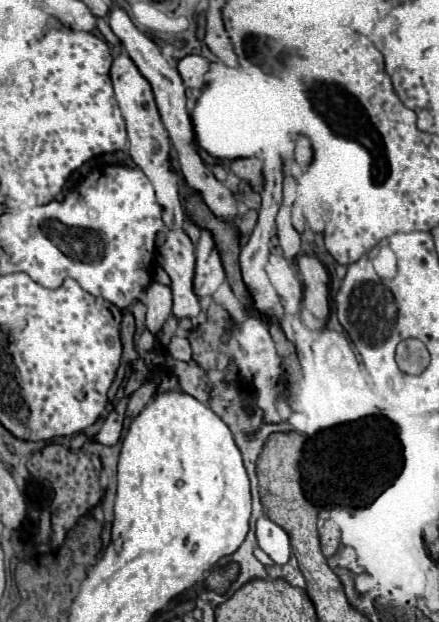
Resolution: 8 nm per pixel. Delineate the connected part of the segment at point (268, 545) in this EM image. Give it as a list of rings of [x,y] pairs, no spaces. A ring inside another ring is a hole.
[[[265,516],[257,520],[257,544],[275,564],[287,564],[293,552],[289,534]]]

